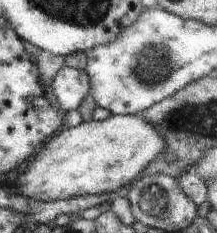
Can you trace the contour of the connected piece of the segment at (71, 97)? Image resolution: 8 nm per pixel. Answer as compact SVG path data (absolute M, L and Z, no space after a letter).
M64 65L56 74L51 87L64 111L78 109L89 93L89 75L85 69L77 70Z

